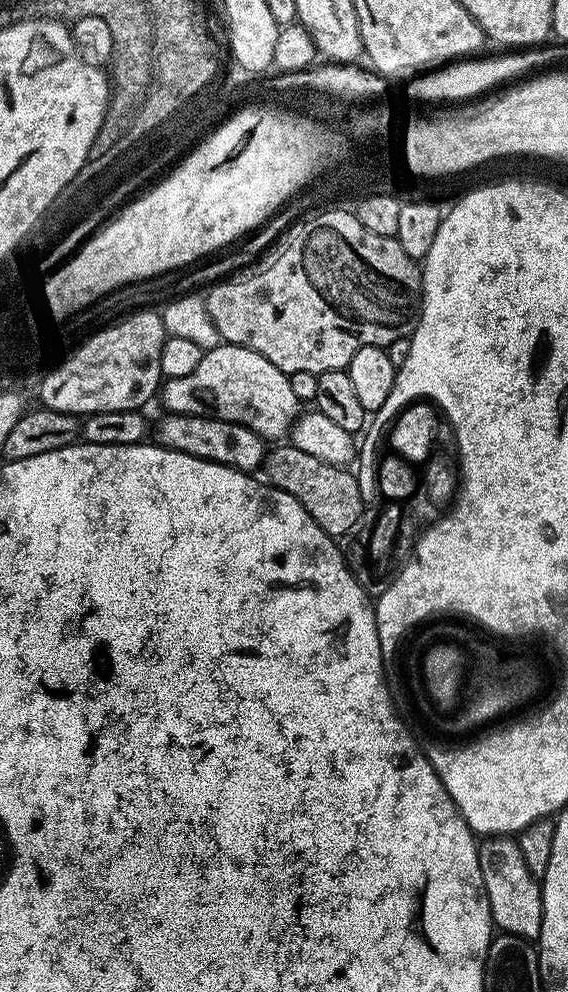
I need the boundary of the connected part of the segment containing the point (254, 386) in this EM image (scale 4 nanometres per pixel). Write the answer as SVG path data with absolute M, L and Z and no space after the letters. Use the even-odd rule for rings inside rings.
M223 342L204 353L198 370L186 378L167 378L158 392L158 400L165 404L169 413L190 416L202 399L208 400L211 411L219 420L229 420L235 424L254 430L265 441L276 442L279 436L287 437L298 415L298 401L294 390L290 390L289 373L278 370L262 354L237 344Z

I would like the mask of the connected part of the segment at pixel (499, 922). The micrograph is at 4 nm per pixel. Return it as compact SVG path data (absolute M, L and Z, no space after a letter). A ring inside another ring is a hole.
M501 834L488 839L479 845L480 865L482 866L482 882L486 886L486 898L490 902L492 923L501 933L519 936L529 942L535 941L540 934L542 914L546 911L542 895L542 884L537 877L530 874L526 866L526 858L522 858L522 850L515 839Z

